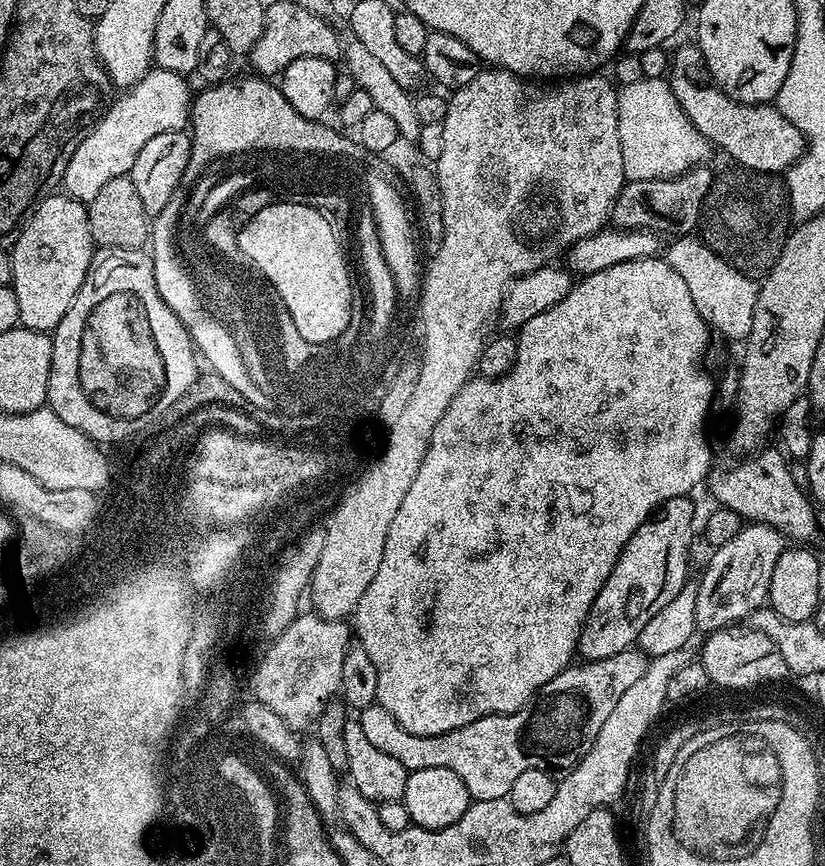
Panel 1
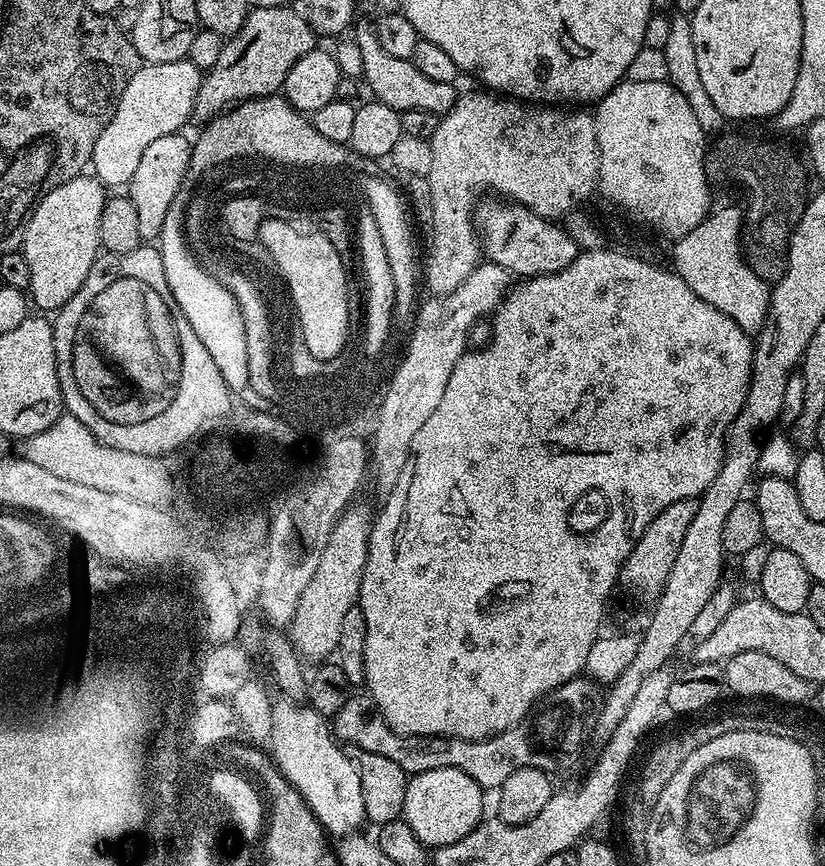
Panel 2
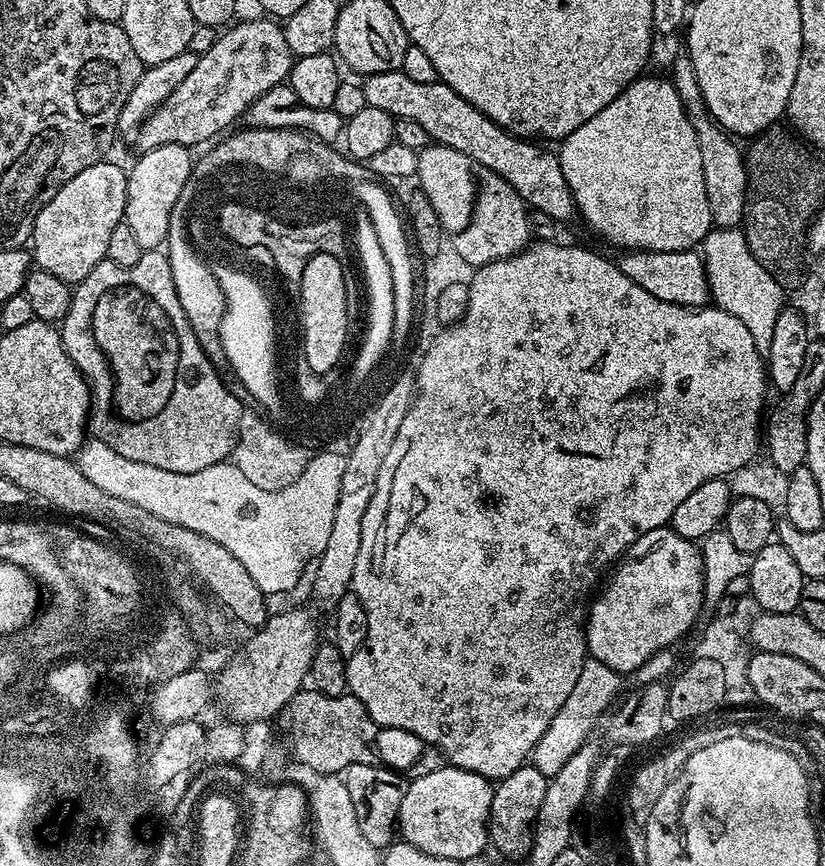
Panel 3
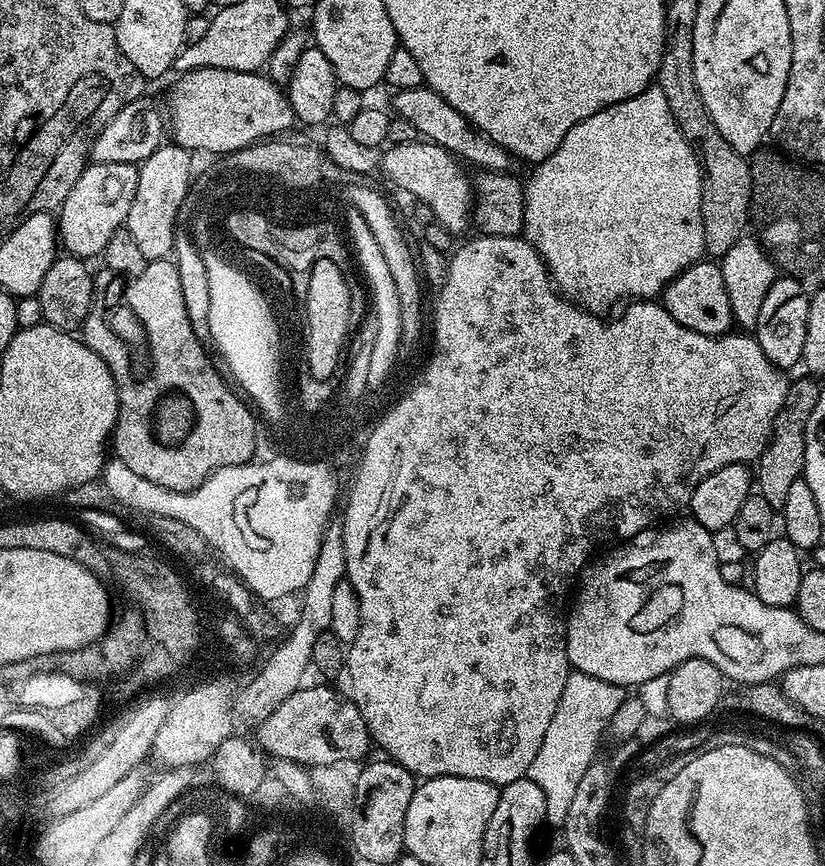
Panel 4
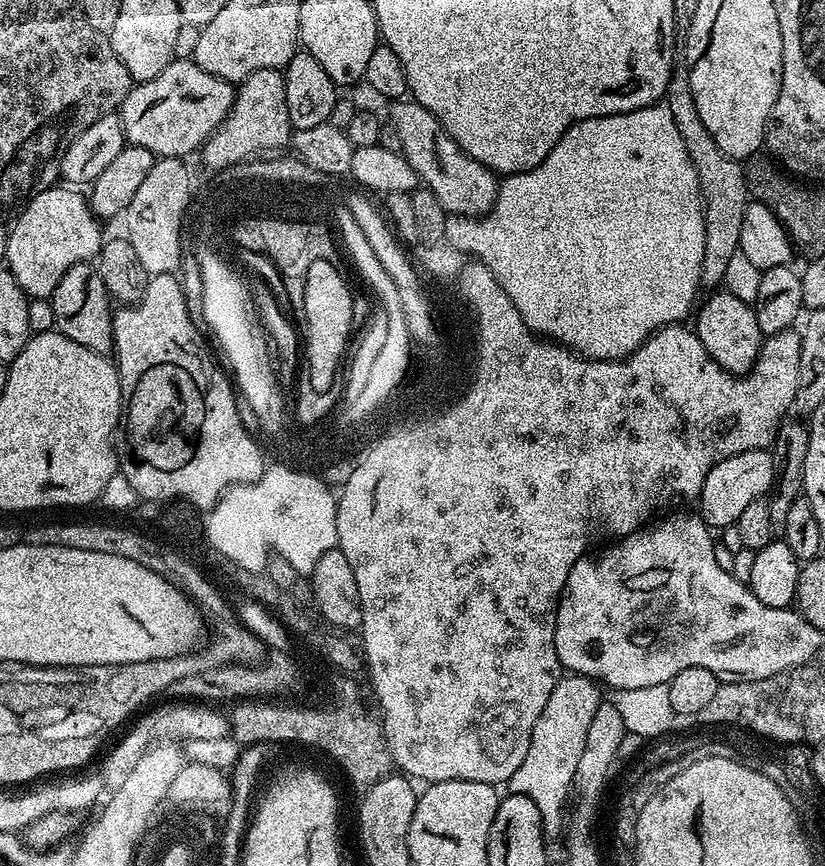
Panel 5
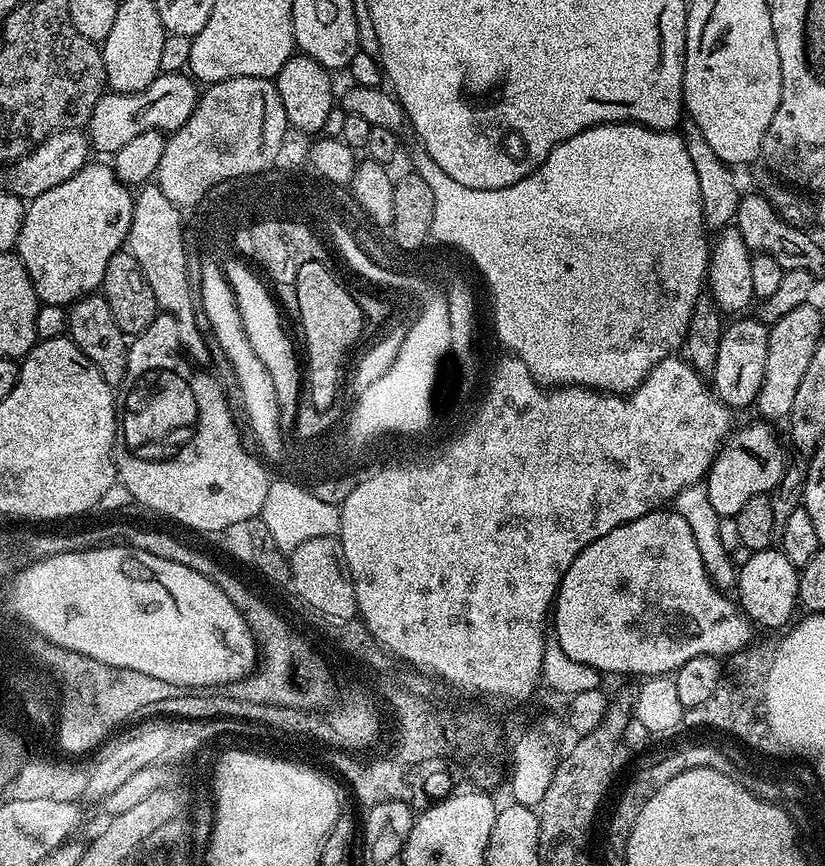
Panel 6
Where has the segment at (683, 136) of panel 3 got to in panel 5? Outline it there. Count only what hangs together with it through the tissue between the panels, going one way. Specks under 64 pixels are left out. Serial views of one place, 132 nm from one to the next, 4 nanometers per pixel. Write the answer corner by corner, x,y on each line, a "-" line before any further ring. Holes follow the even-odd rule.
657,102
645,108
613,116
595,116
571,124
560,135
559,142
550,150
550,154
546,154
546,158
538,166
525,172
505,175
499,181
496,204
488,213
479,218
449,215
445,222
444,240
465,257
486,265
492,277
498,282
498,286
506,290
510,302
514,302
518,314
522,314
522,322
531,332
557,344
563,344
564,347
579,352
590,360
625,360
660,328
687,321
687,316
688,319
690,316
688,304
697,303
696,291
701,291
702,288
700,271
702,254
706,246
704,206
700,199
698,174
686,150
686,142
682,142
682,134
678,134
678,126
674,122
674,117
670,115
667,103

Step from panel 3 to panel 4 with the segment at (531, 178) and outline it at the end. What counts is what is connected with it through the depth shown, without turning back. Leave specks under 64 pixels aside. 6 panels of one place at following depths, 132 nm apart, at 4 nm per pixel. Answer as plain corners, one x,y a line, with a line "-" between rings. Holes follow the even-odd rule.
421,86
414,89
402,89
392,97
394,98
391,111
395,115
406,118
406,122
411,122
414,130
418,130
425,141
442,146
463,161
465,165
473,164
476,170
483,170
485,173
507,173
509,171
508,151
495,144
487,134
476,129
465,116
458,114
458,110
454,110
454,106
450,106
432,88

